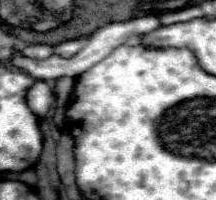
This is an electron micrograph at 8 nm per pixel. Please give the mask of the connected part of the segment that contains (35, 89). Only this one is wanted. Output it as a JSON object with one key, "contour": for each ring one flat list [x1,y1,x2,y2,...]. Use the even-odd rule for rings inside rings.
{"contour":[[35,81,27,89,25,99,27,99,27,105,31,107,31,111,39,119,45,119,47,117,47,109,55,103,55,93,53,93,53,87,47,81]]}

